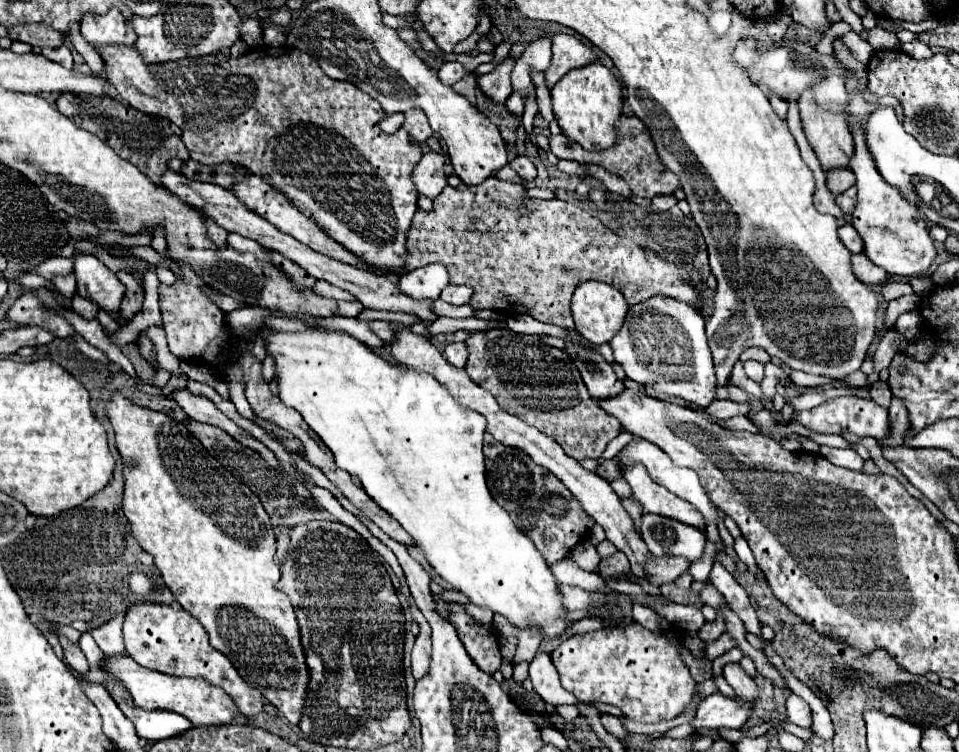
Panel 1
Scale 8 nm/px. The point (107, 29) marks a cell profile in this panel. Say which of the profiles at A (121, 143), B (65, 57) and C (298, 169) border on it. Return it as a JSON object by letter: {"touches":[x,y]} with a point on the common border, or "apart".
{"A":"apart","B":"apart","C":{"touches":[116,45]}}

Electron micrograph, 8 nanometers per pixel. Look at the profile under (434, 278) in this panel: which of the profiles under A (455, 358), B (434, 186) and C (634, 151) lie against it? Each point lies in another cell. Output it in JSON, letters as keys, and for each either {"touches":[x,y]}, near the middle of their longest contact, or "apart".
{"A":"apart","B":"apart","C":"apart"}

